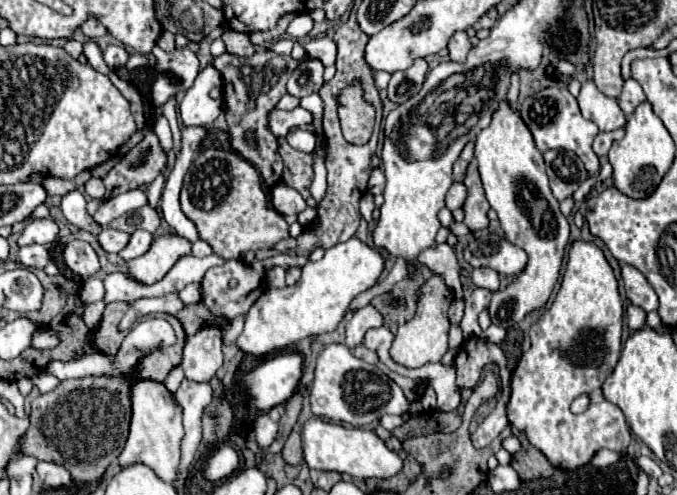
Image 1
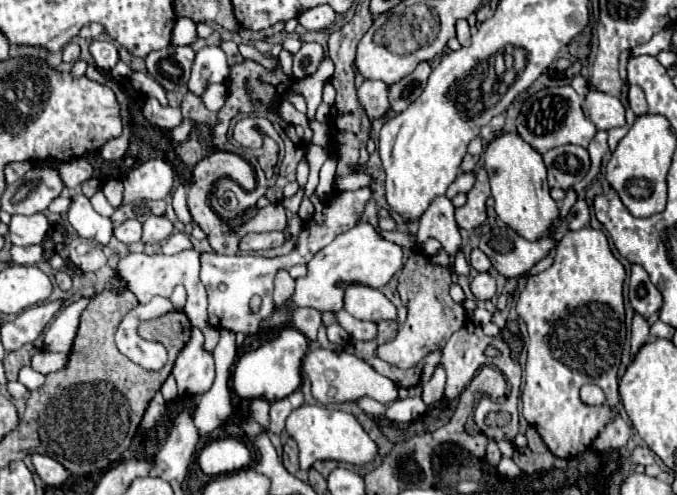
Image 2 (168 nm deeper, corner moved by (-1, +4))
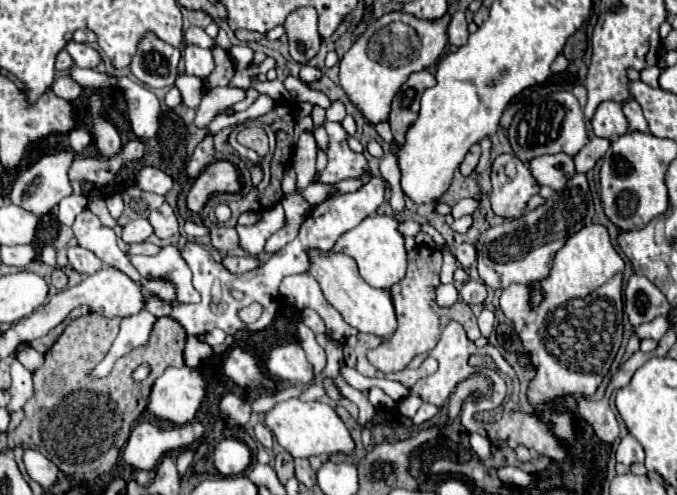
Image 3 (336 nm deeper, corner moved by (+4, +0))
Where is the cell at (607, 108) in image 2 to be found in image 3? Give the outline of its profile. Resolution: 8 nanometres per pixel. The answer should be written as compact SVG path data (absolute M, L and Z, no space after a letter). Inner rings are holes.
M602 102L592 118L592 130L600 138L614 138L628 132L628 120L618 102Z

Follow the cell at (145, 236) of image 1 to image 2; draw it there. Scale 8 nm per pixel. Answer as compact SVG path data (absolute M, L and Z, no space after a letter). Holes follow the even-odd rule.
M149 216L143 222L143 238L141 238L141 242L143 244L157 244L157 242L169 238L171 232L173 232L173 226L165 216Z

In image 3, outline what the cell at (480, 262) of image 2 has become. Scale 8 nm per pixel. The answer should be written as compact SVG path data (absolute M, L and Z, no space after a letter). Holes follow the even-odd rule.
M464 242L464 244L460 244L460 246L454 250L454 256L456 256L456 260L460 262L462 268L468 268L468 266L476 260L476 250L474 250L472 244Z

